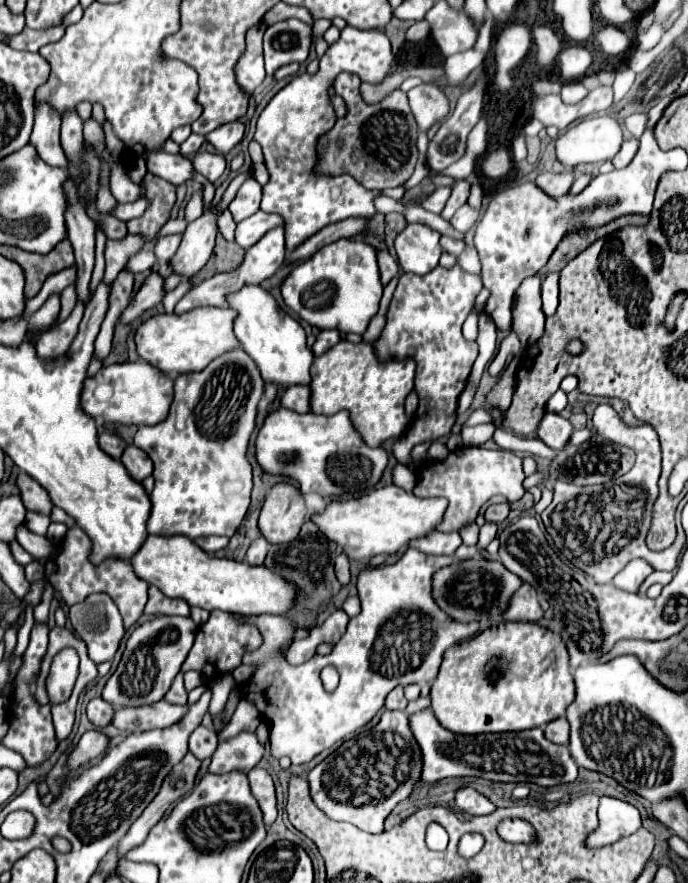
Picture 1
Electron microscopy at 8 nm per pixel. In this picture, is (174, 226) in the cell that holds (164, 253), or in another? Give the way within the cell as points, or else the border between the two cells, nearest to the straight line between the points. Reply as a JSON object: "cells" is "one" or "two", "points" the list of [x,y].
{"cells":"two","points":[[153,249],[155,248],[157,242],[161,238],[165,236],[172,236],[175,234],[182,234]]}

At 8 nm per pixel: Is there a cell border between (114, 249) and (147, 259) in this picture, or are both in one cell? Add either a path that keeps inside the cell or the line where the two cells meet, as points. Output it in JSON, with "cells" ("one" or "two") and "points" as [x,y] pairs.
{"cells":"two","points":[[124,269],[129,260],[133,258],[133,256],[141,252],[141,250],[145,246]]}

